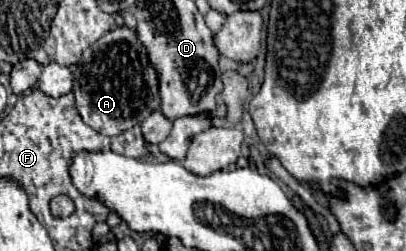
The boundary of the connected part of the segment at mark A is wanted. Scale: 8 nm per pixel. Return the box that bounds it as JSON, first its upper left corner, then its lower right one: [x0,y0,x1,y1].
[72,26,160,136]

